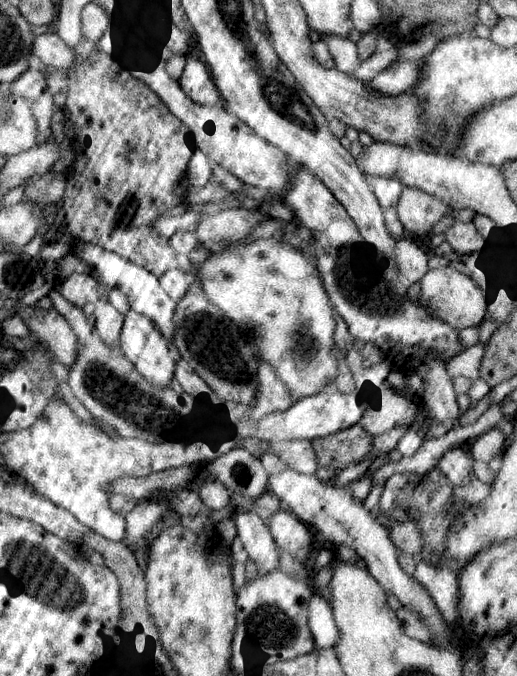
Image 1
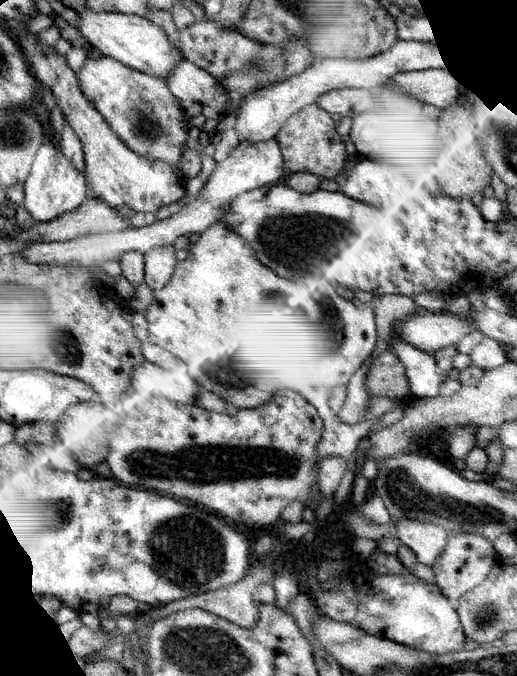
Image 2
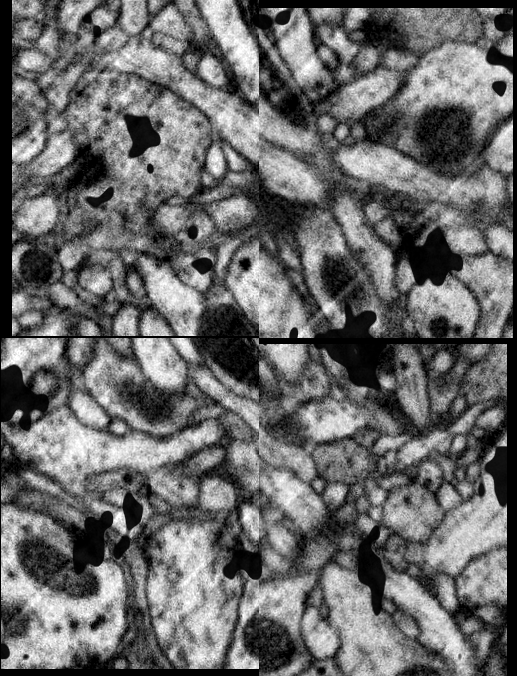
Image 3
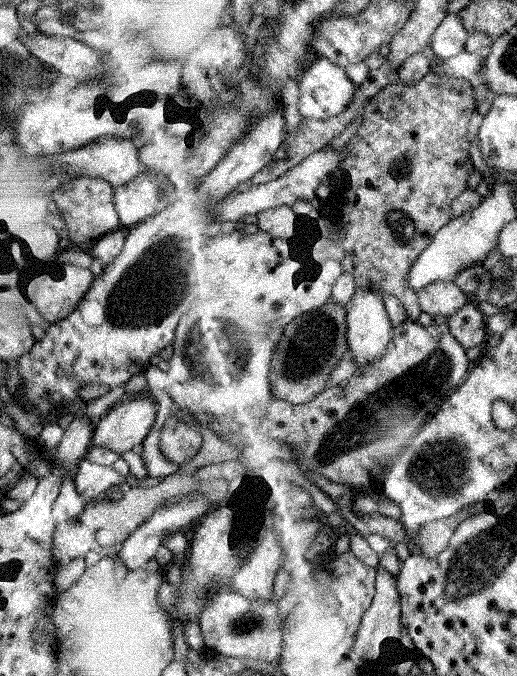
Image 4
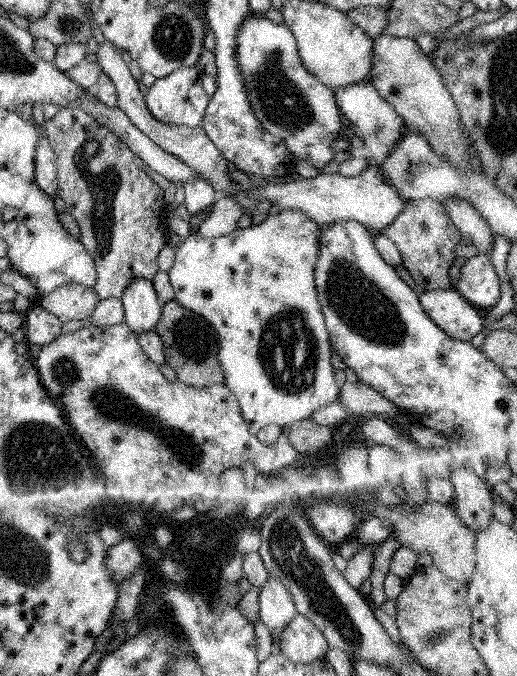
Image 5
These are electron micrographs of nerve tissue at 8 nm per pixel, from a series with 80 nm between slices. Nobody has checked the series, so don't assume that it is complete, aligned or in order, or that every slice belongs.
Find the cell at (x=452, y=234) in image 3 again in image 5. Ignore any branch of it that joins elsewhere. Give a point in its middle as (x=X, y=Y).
(x=479, y=286)

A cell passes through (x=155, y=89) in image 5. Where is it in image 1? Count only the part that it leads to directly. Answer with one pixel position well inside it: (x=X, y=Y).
(x=195, y=81)

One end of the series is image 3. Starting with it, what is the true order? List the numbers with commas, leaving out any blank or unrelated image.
3, 1, 4, 2, 5

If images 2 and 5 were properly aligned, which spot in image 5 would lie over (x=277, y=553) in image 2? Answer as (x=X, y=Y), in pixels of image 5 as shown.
(x=152, y=513)

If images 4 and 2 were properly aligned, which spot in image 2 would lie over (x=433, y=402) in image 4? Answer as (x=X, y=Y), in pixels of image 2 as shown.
(x=168, y=487)

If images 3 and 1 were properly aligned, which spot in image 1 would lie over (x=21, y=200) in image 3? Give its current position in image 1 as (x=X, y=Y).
(x=12, y=202)

